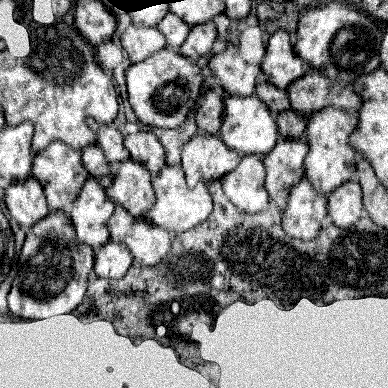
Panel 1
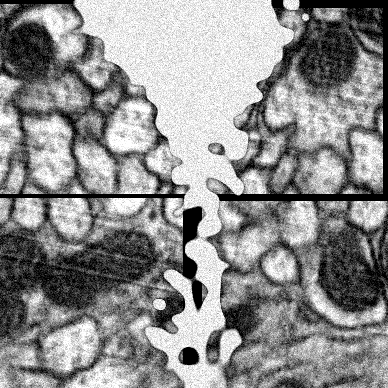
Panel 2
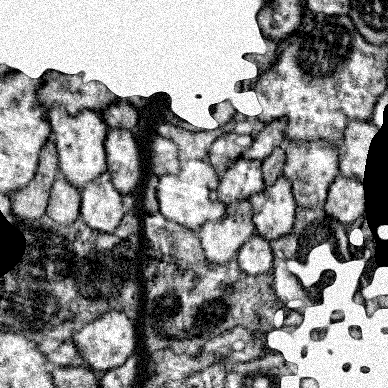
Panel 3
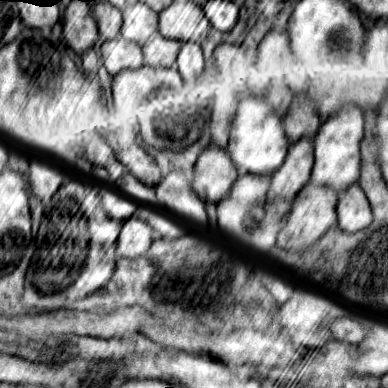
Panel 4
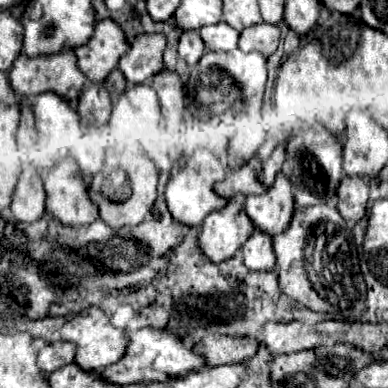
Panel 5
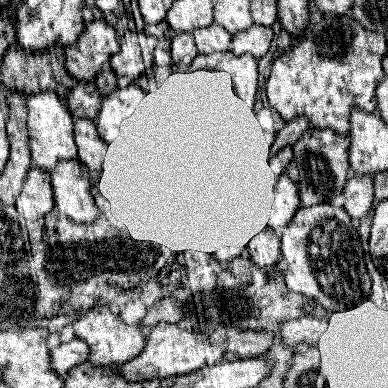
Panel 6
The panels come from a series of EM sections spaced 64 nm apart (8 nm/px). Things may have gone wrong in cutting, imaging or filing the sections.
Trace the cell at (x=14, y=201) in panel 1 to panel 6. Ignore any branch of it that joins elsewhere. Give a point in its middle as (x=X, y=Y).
(x=358, y=193)

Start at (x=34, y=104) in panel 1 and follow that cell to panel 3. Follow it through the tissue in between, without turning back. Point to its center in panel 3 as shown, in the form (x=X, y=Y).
(x=328, y=76)

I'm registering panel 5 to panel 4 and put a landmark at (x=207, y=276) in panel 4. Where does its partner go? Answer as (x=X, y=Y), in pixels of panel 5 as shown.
(x=192, y=305)

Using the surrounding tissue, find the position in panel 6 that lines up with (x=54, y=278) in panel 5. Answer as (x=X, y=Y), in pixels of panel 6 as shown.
(x=61, y=277)

